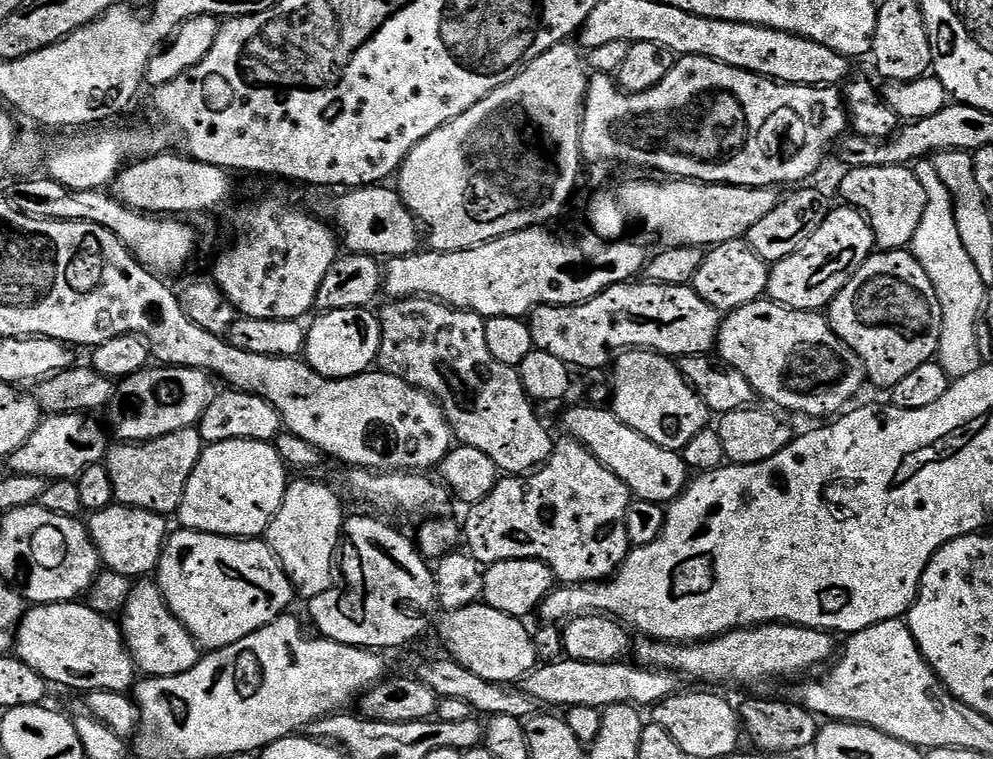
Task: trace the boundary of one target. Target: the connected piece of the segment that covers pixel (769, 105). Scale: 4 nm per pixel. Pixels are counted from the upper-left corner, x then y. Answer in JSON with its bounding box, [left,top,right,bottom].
[580,56,850,188]

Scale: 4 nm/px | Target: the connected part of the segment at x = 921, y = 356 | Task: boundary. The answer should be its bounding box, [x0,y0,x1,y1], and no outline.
[826,250,942,390]

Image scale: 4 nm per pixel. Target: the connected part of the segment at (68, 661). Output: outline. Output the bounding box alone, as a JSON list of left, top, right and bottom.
[14,602,138,694]

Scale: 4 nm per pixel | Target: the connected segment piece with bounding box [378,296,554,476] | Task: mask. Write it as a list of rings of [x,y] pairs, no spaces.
[[[413,296],[406,300],[392,300],[384,309],[379,309],[380,329],[382,330],[382,342],[380,343],[379,367],[383,371],[394,374],[398,378],[402,378],[406,382],[410,382],[410,386],[420,388],[423,392],[427,392],[429,396],[440,403],[440,408],[444,411],[444,416],[448,419],[448,424],[452,427],[455,439],[459,441],[463,447],[473,448],[474,450],[482,450],[482,454],[486,454],[494,463],[501,473],[508,476],[527,476],[536,471],[537,468],[548,463],[554,451],[554,439],[550,433],[544,429],[542,421],[536,417],[534,401],[529,396],[528,391],[524,388],[524,383],[520,380],[520,373],[515,368],[506,366],[502,362],[498,362],[494,358],[494,354],[490,354],[490,346],[486,344],[486,320],[485,317],[479,316],[476,312],[470,312],[462,308],[452,308],[448,304],[441,304],[439,300],[433,300],[426,296]]]

